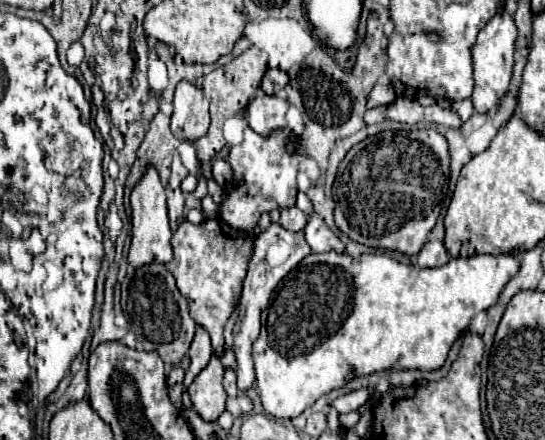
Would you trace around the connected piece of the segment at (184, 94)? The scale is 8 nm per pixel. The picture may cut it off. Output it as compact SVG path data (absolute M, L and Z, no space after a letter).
M181 81L175 89L171 115L171 131L177 139L197 141L209 129L209 101L203 91L189 81Z

